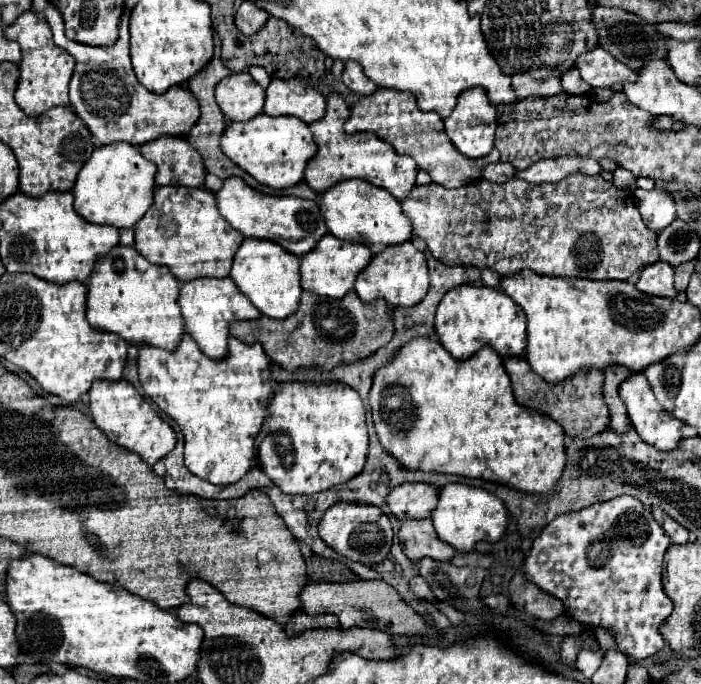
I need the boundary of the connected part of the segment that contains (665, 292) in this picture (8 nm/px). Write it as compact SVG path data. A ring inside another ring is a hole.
M656 261L654 265L646 267L636 283L636 289L648 295L656 295L656 297L668 297L674 299L676 297L676 289L674 289L674 269L672 265L664 263L664 261Z

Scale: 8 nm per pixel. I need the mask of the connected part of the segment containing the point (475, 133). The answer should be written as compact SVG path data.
M472 87L470 91L464 91L464 95L458 97L458 105L452 111L452 115L448 119L444 119L446 125L446 133L450 137L450 141L454 143L454 147L472 159L478 157L486 157L492 147L494 147L494 133L496 133L496 123L498 123L498 111L496 107L488 101L486 91L482 91L480 87Z

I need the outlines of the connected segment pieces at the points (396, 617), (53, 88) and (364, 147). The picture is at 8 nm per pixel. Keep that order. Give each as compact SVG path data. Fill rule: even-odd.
M352 581L352 583L308 583L300 595L304 603L304 613L334 613L340 619L342 629L370 627L392 635L426 635L436 639L438 633L426 625L422 615L404 603L400 593L384 581Z
M28 11L28 13L20 15L14 25L6 27L6 39L16 41L22 49L20 83L16 89L16 103L22 107L22 111L28 113L28 117L36 117L52 107L70 105L68 83L74 73L76 61L64 49L54 45L52 31L50 31L48 23L40 15Z
M332 93L328 97L328 111L326 111L324 119L310 123L314 139L318 143L318 153L308 161L304 181L316 193L324 193L340 181L364 179L364 181L368 181L376 187L382 187L382 189L390 191L398 201L404 201L410 195L412 187L416 185L416 173L418 173L416 161L408 155L398 155L390 143L386 143L378 137L362 141L356 135L348 135L342 129L348 115L350 115L348 103L338 93Z

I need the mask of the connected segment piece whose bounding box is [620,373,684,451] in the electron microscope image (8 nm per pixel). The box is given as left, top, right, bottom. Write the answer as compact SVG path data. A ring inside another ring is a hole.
M634 373L634 375L630 375L630 377L620 385L620 397L624 399L624 405L626 405L626 409L628 409L628 415L630 415L630 419L632 419L634 429L638 431L638 435L640 435L646 443L658 447L660 451L674 451L674 449L678 447L678 443L680 443L680 439L682 439L682 425L684 425L684 423L678 421L674 415L670 415L668 411L662 409L662 405L660 405L660 403L656 401L656 397L654 397L654 393L652 393L652 389L650 389L644 373Z

